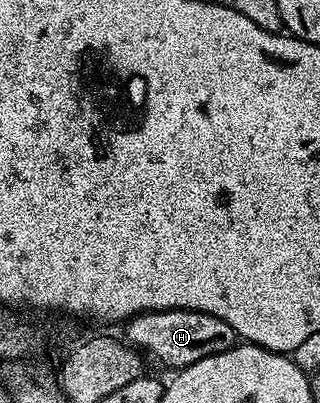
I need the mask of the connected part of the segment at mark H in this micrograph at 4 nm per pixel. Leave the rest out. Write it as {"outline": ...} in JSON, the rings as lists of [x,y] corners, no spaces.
{"outline":[[[148,310],[145,314],[135,314],[127,319],[124,328],[123,337],[128,345],[136,347],[151,361],[153,358],[164,366],[172,366],[171,368],[189,366],[208,354],[228,350],[238,342],[234,328],[230,328],[226,320],[218,320],[218,316],[193,310]]]}

